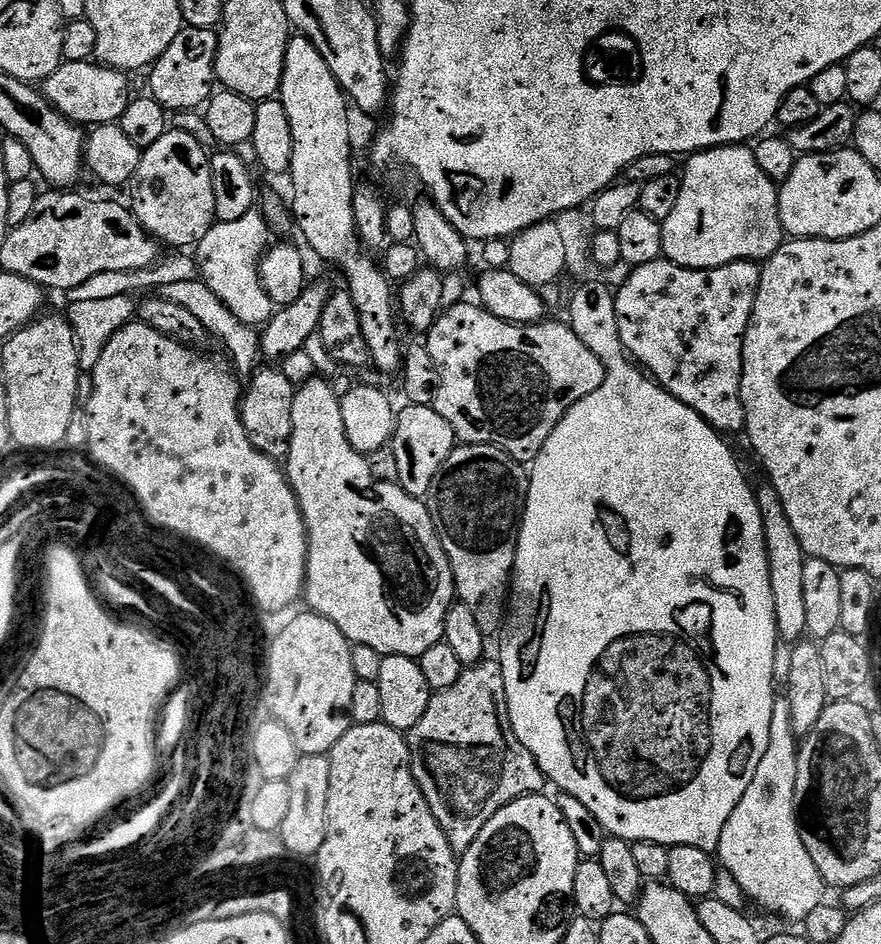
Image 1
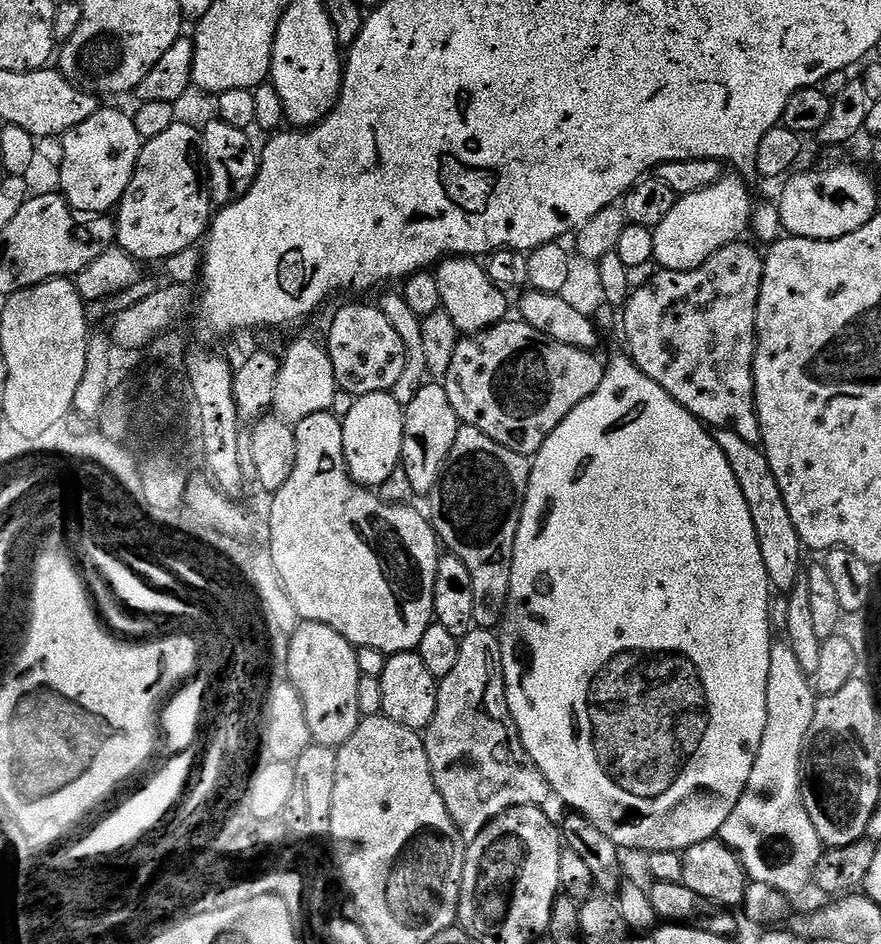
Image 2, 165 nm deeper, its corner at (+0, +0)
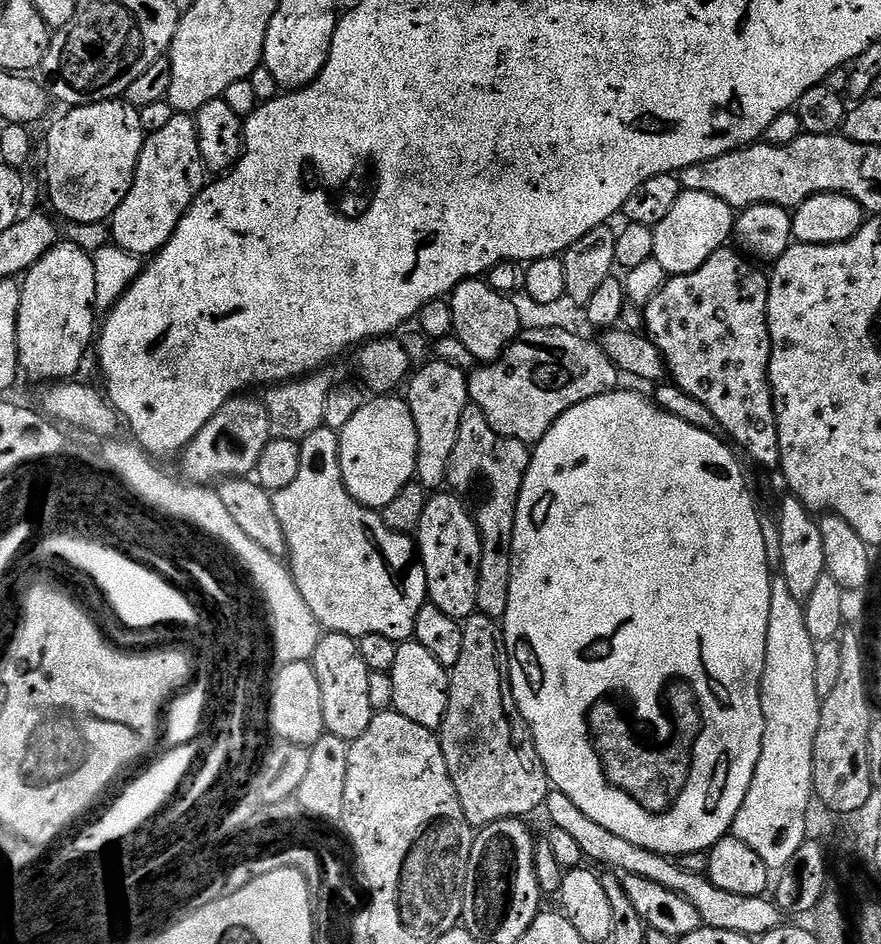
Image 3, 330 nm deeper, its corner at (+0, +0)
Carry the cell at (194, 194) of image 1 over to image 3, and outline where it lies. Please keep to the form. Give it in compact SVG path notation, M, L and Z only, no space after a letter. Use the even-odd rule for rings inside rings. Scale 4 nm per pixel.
M178 114L170 118L170 123L163 130L147 133L138 158L134 182L130 186L130 194L126 194L122 206L118 206L110 221L111 243L141 258L151 258L161 252L170 242L174 230L178 230L178 224L182 222L188 209L196 203L196 195L206 187L204 176L206 177L206 169L198 146L198 130L191 115Z

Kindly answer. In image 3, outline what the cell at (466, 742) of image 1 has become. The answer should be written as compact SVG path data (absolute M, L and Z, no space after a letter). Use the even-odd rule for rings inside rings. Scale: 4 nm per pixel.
M479 614L469 616L462 627L462 655L450 669L448 705L438 735L454 790L462 802L462 814L466 814L466 822L470 822L473 829L479 830L499 820L528 818L535 808L543 809L550 791L550 781L532 731L522 718L512 693L503 627L489 616Z

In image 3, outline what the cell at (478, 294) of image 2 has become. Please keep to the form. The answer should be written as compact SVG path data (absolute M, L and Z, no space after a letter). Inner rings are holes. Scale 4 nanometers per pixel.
M473 278L464 280L450 294L450 303L454 310L454 336L459 339L476 362L497 360L509 344L521 335L521 309L518 310L507 295L499 293L488 284L487 279Z

